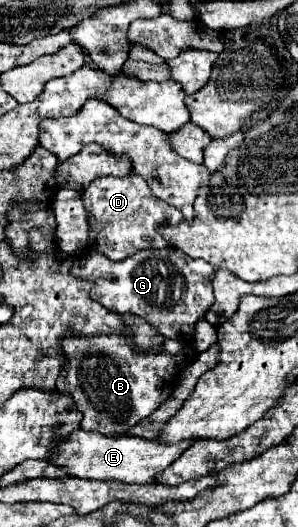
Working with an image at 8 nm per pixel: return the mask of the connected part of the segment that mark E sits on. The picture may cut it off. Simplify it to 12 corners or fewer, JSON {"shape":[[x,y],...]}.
{"shape":[[74,431],[54,467],[72,477],[154,483],[186,449]]}

